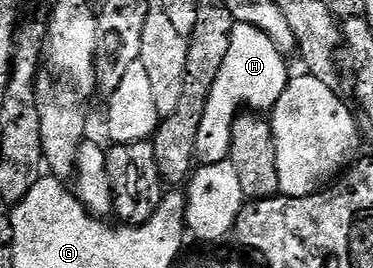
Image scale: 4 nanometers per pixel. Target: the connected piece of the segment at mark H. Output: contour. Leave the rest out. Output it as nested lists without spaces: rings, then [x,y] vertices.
[[[236,22],[231,29],[225,59],[214,78],[213,88],[206,98],[205,110],[201,116],[194,145],[195,159],[200,165],[213,165],[228,159],[232,124],[240,110],[267,112],[274,107],[291,77],[286,62],[286,57],[267,33],[261,32],[255,25]]]

